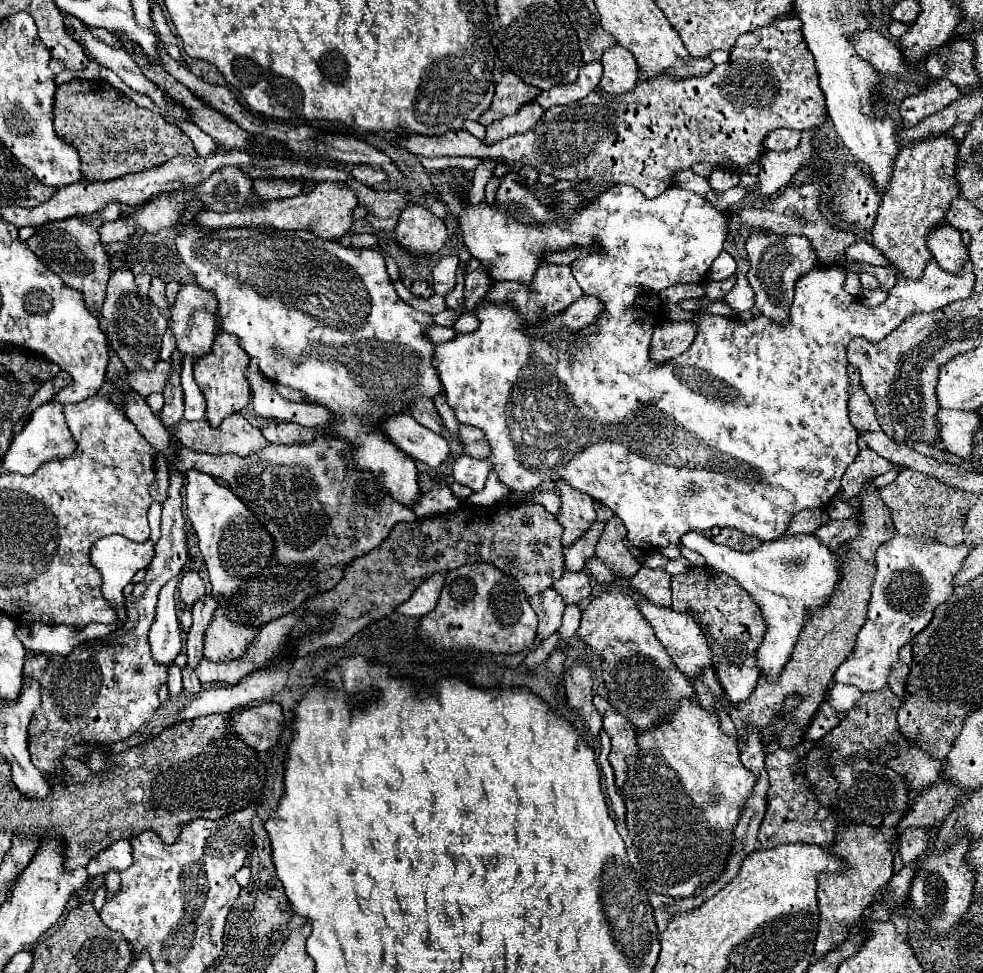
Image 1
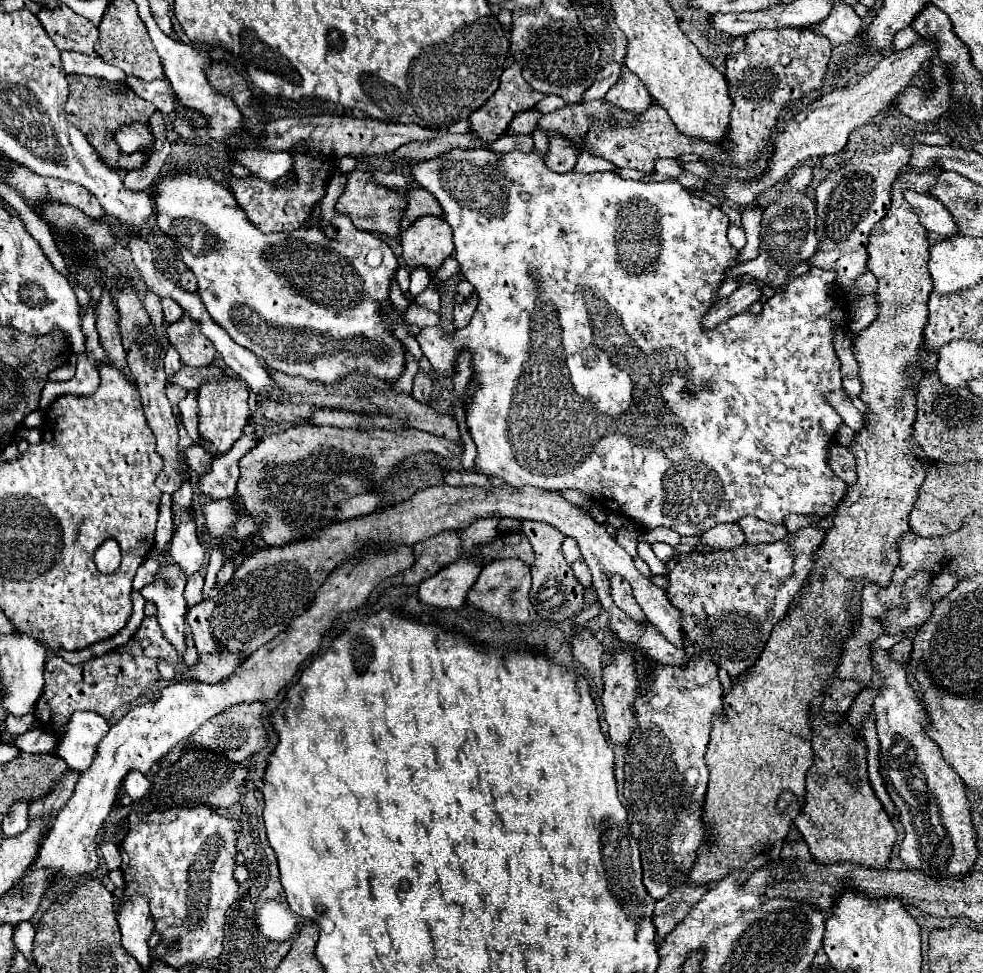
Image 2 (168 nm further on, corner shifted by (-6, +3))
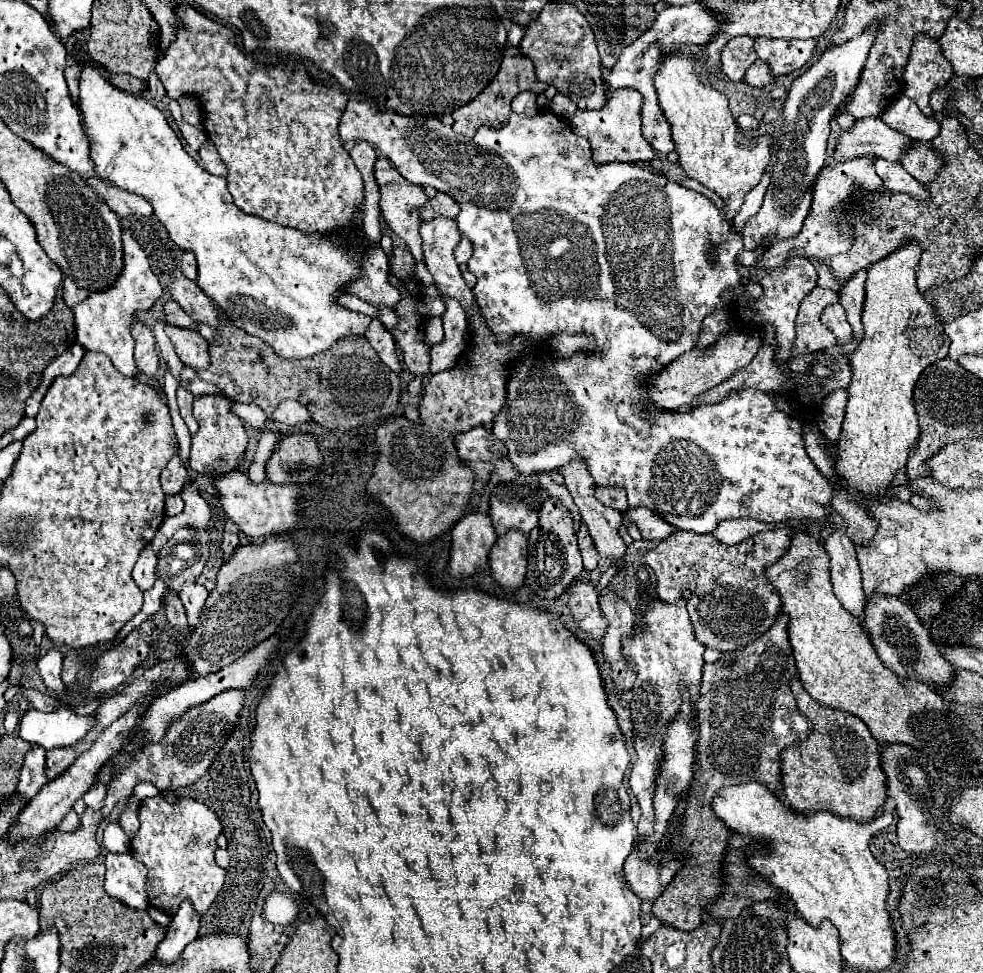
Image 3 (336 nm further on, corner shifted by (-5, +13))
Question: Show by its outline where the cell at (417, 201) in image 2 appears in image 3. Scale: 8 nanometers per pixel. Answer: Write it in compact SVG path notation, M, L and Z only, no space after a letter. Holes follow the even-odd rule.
M436 193L436 195L430 197L430 199L424 203L424 207L420 209L420 217L422 217L424 221L430 219L430 217L434 217L434 215L442 215L442 217L454 219L458 213L460 213L458 203L456 203L450 195L446 195L446 193Z

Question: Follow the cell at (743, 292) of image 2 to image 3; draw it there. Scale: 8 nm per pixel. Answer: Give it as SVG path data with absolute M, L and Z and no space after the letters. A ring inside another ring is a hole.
M858 155L846 161L828 161L816 177L812 209L804 221L802 231L796 237L792 237L792 241L776 241L776 245L768 247L768 251L764 253L764 259L760 259L758 265L766 271L774 271L774 269L782 269L786 261L792 261L794 257L830 259L834 255L846 253L852 247L852 237L854 237L852 213L848 209L848 201L852 199L852 189L854 189L850 185L860 187L870 193L876 193L876 191L880 193L882 189L886 189L882 185L882 179L874 171L872 155L862 155L862 157Z

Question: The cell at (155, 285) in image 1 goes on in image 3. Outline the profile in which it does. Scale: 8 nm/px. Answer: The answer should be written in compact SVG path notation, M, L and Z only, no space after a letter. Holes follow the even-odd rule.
M166 301L164 305L164 315L166 315L166 321L170 325L178 325L178 327L186 327L186 329L196 329L196 321L192 321L184 309L180 309L180 305L176 305L176 301Z

